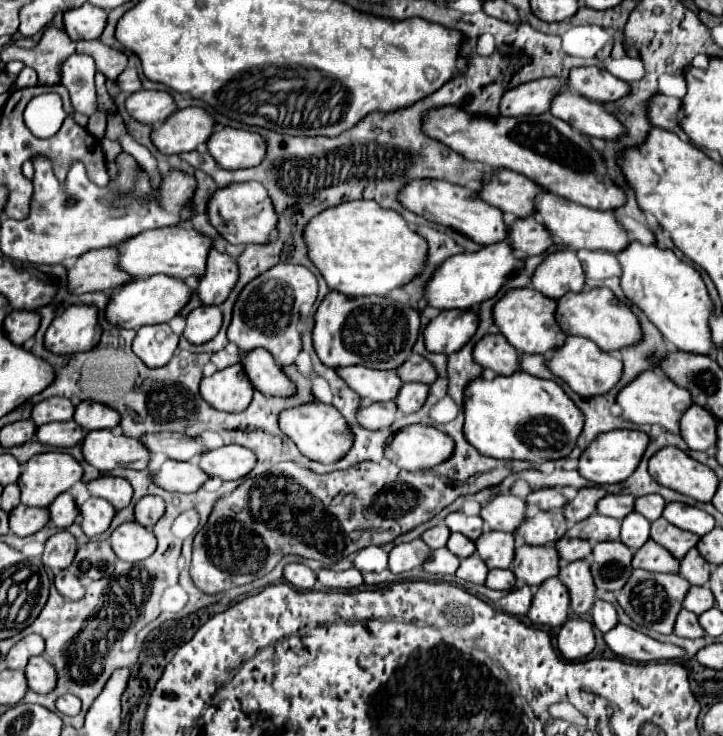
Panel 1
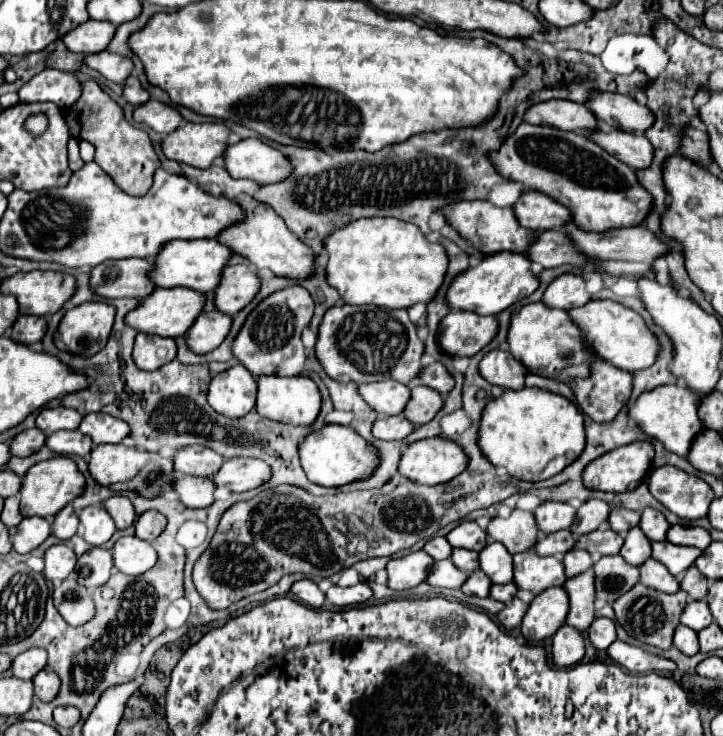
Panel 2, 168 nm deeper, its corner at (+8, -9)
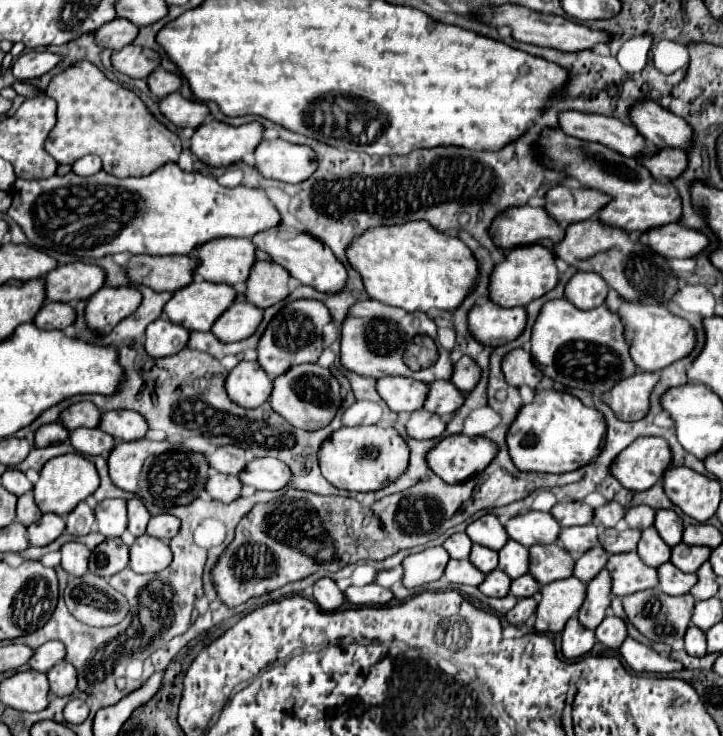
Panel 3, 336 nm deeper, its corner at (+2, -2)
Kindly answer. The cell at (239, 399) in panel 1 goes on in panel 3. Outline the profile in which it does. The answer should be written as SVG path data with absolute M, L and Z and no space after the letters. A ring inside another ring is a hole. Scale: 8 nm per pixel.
M241 361L227 377L229 397L247 409L261 407L273 389L273 381L257 361Z

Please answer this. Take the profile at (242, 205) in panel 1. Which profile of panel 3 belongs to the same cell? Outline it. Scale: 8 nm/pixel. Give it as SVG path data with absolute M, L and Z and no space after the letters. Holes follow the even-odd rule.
M285 223L277 225L275 229L263 231L253 237L253 243L257 249L263 249L271 255L275 263L285 267L293 279L297 279L301 285L309 285L321 293L339 293L345 289L347 283L347 269L345 265L325 247L321 241L309 237L307 233L299 233L293 227L287 227Z

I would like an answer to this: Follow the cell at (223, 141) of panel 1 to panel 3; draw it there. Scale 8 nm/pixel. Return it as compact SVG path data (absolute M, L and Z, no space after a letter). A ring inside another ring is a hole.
M283 139L263 141L255 149L257 169L263 177L283 183L303 183L317 169L317 155L307 145L293 145Z

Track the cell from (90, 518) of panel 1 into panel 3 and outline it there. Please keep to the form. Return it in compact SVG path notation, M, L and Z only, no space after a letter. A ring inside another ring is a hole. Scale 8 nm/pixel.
M105 499L95 507L99 533L105 537L121 537L127 529L127 501L125 499Z

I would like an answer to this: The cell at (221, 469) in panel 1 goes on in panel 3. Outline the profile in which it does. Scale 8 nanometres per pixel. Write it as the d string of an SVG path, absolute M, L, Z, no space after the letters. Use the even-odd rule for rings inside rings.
M263 457L263 459L253 459L239 475L239 479L241 483L247 481L247 485L257 485L257 489L263 491L279 491L289 485L291 471L283 461Z

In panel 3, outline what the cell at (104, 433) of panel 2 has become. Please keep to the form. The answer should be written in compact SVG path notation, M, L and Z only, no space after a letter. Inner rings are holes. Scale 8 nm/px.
M107 411L103 413L99 429L121 441L137 441L147 435L149 425L137 411Z

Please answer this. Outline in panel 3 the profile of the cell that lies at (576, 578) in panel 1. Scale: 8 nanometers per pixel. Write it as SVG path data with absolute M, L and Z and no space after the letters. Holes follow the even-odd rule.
M603 569L589 585L587 585L587 599L579 611L579 621L587 629L597 629L597 625L605 619L607 609L611 605L611 575Z

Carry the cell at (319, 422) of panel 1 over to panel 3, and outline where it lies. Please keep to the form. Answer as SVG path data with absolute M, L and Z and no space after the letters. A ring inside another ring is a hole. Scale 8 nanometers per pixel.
M341 427L323 443L319 453L319 467L323 477L337 489L347 489L351 493L379 491L405 473L409 467L409 447L393 427Z

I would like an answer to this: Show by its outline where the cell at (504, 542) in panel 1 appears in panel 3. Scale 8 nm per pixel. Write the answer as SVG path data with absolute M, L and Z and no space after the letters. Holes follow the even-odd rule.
M509 539L509 543L499 551L499 569L511 579L525 575L529 571L529 549Z

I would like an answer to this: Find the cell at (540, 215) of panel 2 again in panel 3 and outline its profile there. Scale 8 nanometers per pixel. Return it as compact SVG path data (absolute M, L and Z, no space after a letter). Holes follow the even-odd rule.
M557 185L547 193L545 209L557 223L569 225L595 217L609 201L611 197L597 189Z

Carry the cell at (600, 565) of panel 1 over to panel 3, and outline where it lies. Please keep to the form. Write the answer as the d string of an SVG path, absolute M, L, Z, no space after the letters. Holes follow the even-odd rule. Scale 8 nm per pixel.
M635 551L611 555L607 561L607 571L613 579L613 595L617 597L625 597L659 585L657 569L645 565Z

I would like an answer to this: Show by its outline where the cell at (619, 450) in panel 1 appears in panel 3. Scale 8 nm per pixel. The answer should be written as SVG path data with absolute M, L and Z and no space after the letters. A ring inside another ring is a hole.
M641 437L613 461L611 473L629 491L645 491L671 467L671 449L661 437Z

